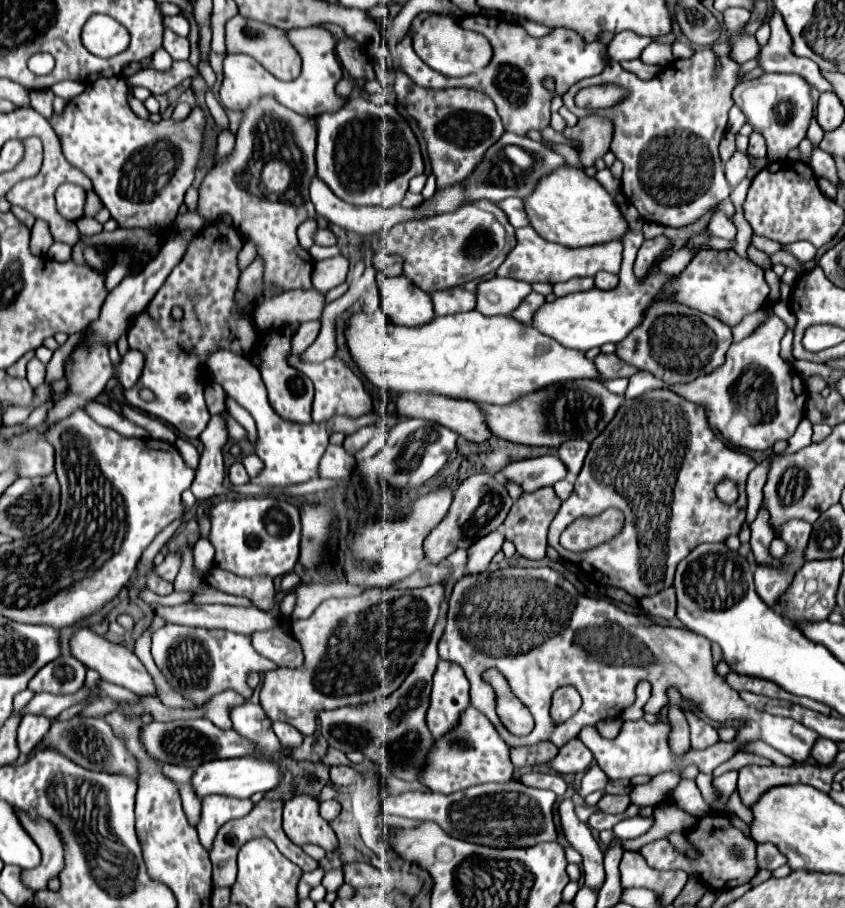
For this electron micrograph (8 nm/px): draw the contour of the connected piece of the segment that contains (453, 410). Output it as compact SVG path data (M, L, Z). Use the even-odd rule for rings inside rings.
M400 393L396 399L396 405L398 405L398 415L434 421L438 425L452 429L454 433L462 435L464 439L468 439L472 443L484 443L484 441L492 439L492 433L488 431L488 423L484 423L484 413L480 413L480 405L474 401L444 397L440 393Z

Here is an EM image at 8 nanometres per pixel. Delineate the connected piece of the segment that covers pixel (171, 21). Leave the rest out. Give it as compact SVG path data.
M176 15L176 17L164 17L164 25L168 29L172 29L180 37L188 37L190 35L190 23L188 23L188 19L184 19L180 15Z

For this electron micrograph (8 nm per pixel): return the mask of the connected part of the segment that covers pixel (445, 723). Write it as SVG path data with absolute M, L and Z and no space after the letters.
M438 661L430 695L430 709L426 715L428 729L432 735L436 735L436 739L452 731L452 727L456 727L460 721L460 711L470 705L468 689L470 683L460 667L448 661Z

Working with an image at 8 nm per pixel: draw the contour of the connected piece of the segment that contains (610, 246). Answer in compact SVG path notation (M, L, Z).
M522 227L516 231L518 245L512 249L508 259L498 267L496 275L498 277L510 277L526 283L558 283L558 281L568 281L572 277L594 277L598 271L610 271L618 273L620 263L622 263L622 243L620 241L610 241L606 245L596 245L596 247L578 247L570 249L558 243L550 243L536 235L532 227Z

